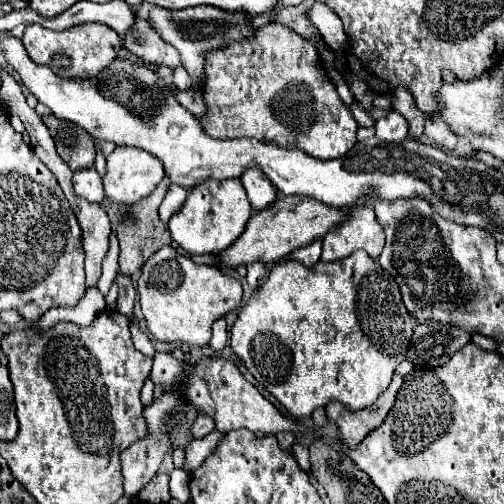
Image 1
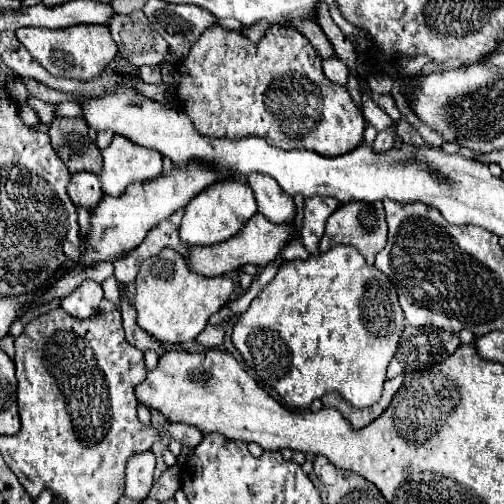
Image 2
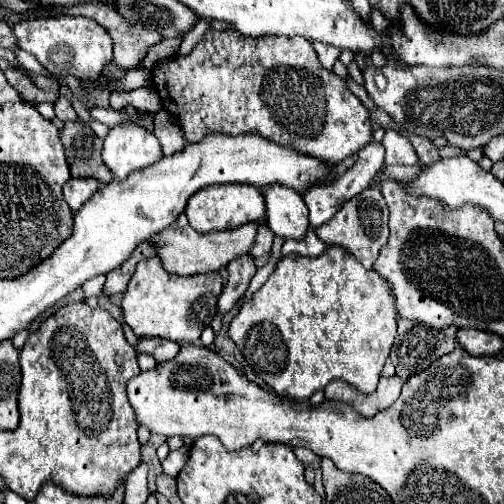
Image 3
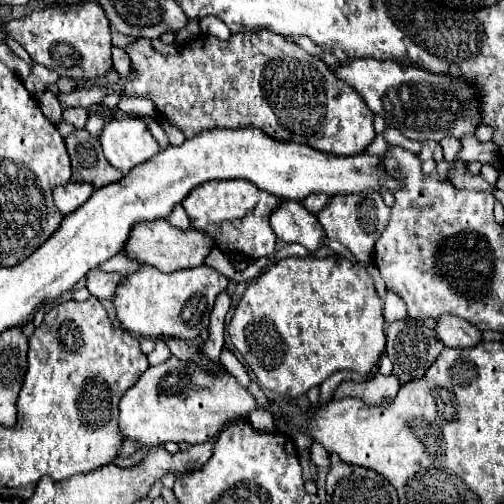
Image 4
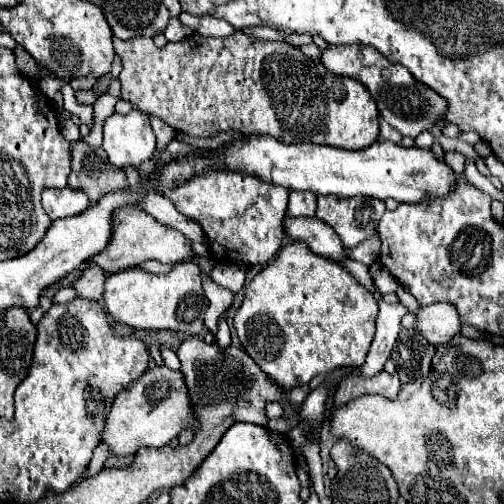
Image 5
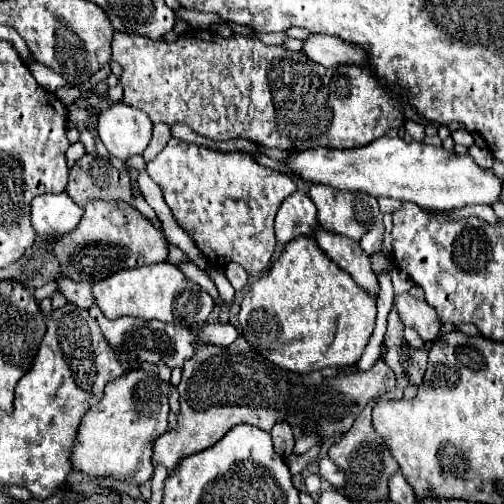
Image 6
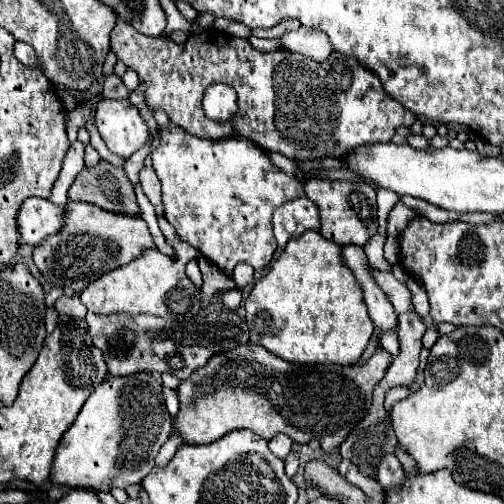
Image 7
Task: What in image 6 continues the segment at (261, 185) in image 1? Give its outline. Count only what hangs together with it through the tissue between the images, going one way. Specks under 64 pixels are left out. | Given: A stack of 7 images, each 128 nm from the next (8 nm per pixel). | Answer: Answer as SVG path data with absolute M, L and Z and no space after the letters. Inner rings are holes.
M318 228L314 234L316 244L320 250L334 260L344 272L348 272L358 286L362 286L372 298L378 294L378 280L370 270L370 258L362 252L360 244L354 240L344 240L344 236L336 236L334 232L324 232Z

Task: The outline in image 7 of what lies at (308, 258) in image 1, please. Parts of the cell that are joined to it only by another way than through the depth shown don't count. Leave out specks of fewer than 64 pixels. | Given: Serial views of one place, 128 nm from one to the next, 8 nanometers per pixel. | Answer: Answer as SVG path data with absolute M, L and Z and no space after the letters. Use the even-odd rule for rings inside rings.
M296 198L274 210L274 236L280 248L292 238L298 238L306 230L320 230L318 208L312 200Z

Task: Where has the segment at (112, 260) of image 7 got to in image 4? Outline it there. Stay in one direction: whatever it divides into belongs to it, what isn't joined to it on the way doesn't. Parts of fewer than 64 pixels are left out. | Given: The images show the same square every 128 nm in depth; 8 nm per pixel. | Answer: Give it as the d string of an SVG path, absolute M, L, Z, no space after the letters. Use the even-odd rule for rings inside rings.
M156 220L156 224L136 224L132 236L128 238L126 254L136 258L140 264L152 264L160 272L170 274L176 270L202 266L214 246L216 246L216 240L204 230L198 230L198 228L180 230L172 226L168 220Z

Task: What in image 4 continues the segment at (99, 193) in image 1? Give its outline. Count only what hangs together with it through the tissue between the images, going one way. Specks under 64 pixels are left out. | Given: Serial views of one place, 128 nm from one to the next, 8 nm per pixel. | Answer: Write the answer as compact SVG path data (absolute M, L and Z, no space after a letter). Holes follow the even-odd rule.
M68 182L66 186L54 188L56 208L60 208L62 214L70 214L76 208L80 208L90 196L92 196L92 184L80 184L80 182Z

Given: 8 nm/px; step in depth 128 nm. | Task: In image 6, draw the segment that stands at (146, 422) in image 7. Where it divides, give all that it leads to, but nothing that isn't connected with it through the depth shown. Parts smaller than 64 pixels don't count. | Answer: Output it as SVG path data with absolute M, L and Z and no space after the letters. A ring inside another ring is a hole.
M142 368L130 370L130 376L108 384L100 404L84 416L78 428L78 444L72 454L74 470L82 470L88 476L118 476L144 484L154 472L150 446L168 428L168 388L156 374Z

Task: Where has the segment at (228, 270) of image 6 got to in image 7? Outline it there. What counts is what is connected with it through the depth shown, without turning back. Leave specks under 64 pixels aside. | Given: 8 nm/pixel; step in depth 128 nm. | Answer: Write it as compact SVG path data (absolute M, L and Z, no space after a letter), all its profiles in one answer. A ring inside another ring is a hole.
M236 264L234 272L232 272L232 278L234 278L234 282L236 282L238 288L244 288L246 284L252 282L252 274L254 274L252 266L248 266L248 264Z

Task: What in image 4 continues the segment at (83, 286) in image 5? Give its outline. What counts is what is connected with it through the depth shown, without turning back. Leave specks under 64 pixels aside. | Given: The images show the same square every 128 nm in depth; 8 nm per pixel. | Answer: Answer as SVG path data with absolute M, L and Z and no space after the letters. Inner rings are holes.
M98 268L94 272L88 274L88 282L86 282L86 288L90 290L92 296L96 298L114 298L114 292L118 288L118 284L122 282L122 274L118 272L112 272L112 274L106 274L106 272L100 272Z

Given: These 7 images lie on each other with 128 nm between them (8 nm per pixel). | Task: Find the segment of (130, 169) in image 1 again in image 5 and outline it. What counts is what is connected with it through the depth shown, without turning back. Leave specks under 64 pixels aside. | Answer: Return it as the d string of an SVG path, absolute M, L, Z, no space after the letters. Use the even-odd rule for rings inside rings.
M134 110L130 114L112 114L104 124L102 148L116 168L134 166L152 160L156 154L156 136L148 116Z

